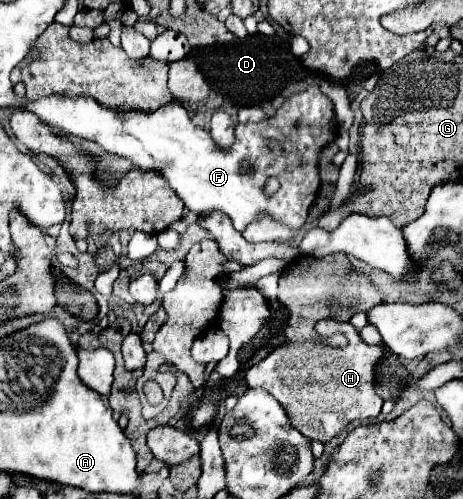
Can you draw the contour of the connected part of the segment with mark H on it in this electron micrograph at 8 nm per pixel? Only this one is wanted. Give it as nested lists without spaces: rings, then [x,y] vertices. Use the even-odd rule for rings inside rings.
[[[347,332],[344,335],[349,344],[343,350],[335,350],[323,342],[289,342],[275,348],[275,352],[271,352],[267,358],[263,358],[259,364],[255,364],[245,372],[247,386],[263,388],[269,394],[273,394],[273,398],[277,398],[277,402],[281,402],[281,406],[289,414],[293,426],[309,440],[329,442],[353,418],[375,418],[381,412],[383,400],[373,390],[373,374],[375,374],[375,364],[383,356],[383,348],[365,344],[357,332]]]

